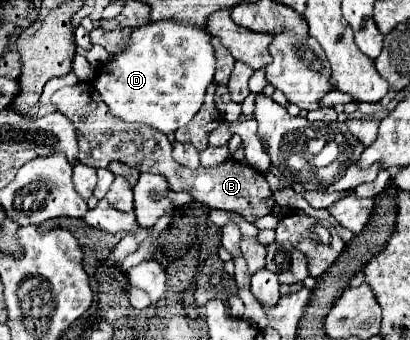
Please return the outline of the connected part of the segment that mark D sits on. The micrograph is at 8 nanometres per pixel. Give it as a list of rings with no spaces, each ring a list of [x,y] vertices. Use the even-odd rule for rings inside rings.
[[[167,19],[135,27],[125,41],[125,49],[113,53],[97,69],[93,87],[115,117],[127,123],[145,123],[161,133],[173,133],[195,117],[213,75],[211,35],[205,29]]]

